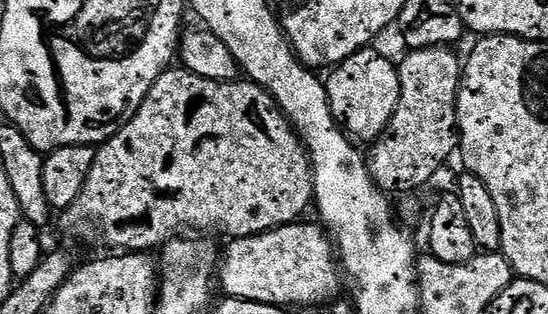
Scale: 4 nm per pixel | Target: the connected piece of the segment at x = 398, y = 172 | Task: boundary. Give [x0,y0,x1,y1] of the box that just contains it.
[368,46,464,196]

